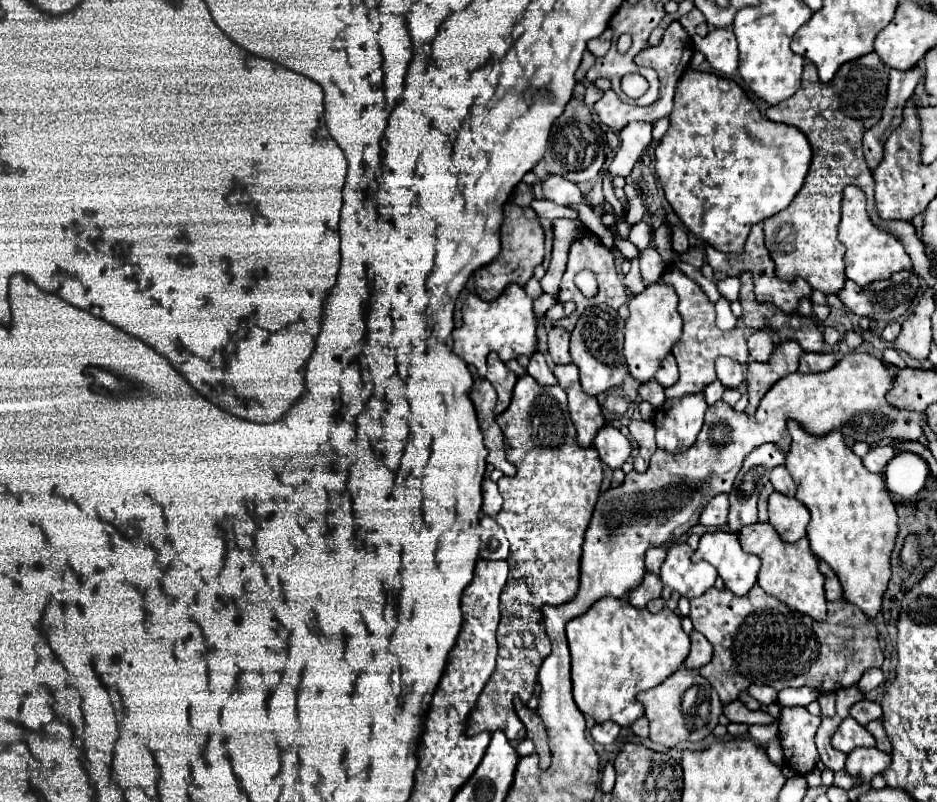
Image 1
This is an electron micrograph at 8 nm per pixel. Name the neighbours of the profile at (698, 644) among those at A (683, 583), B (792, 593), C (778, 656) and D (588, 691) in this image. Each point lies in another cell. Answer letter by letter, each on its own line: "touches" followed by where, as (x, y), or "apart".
A: apart
B: apart
C: touches (710, 643)
D: touches (688, 652)

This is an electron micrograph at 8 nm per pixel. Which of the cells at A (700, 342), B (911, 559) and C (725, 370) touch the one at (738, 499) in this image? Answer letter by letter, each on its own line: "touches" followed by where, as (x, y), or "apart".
A: apart
B: apart
C: apart

